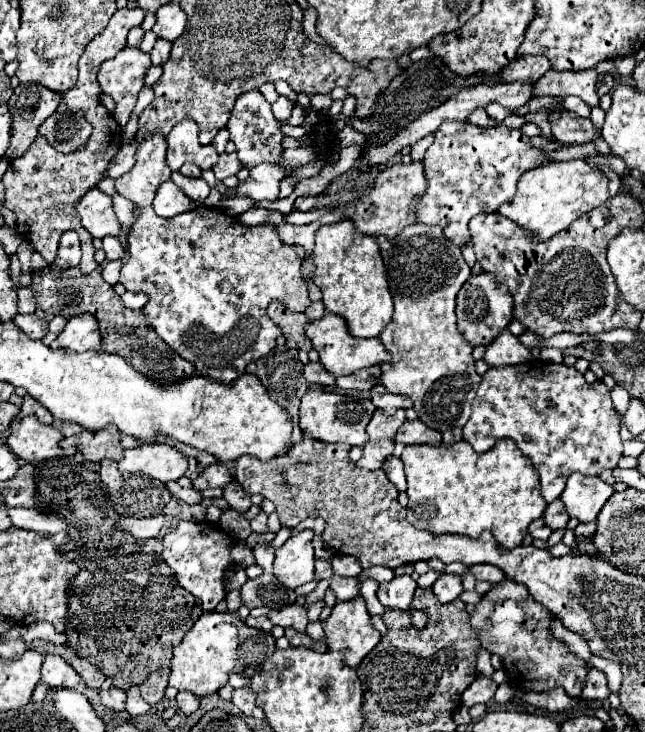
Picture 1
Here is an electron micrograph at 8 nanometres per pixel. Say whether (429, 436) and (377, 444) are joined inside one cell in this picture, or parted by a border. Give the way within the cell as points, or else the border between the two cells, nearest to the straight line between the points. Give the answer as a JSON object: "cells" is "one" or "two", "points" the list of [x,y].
{"cells":"two","points":[[395,443],[394,437],[396,436],[396,433],[400,430],[400,427],[402,427],[402,425],[407,420]]}

